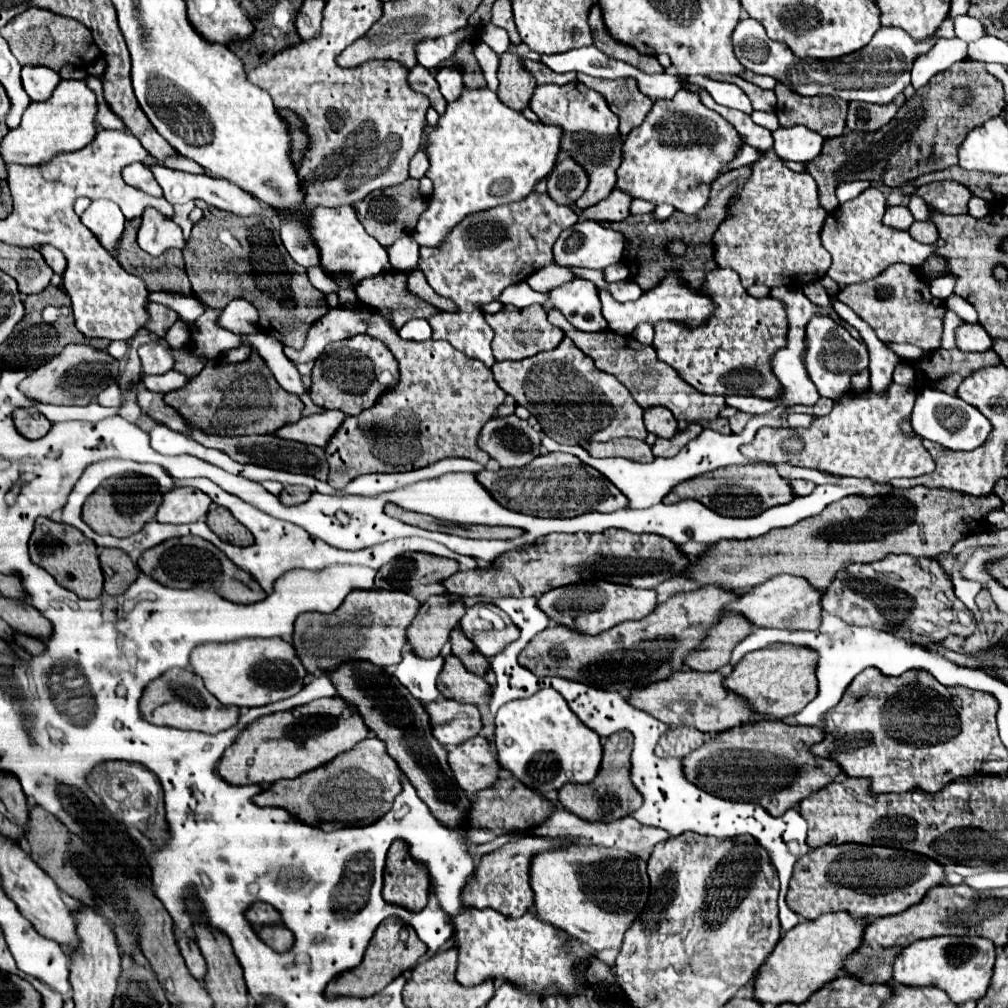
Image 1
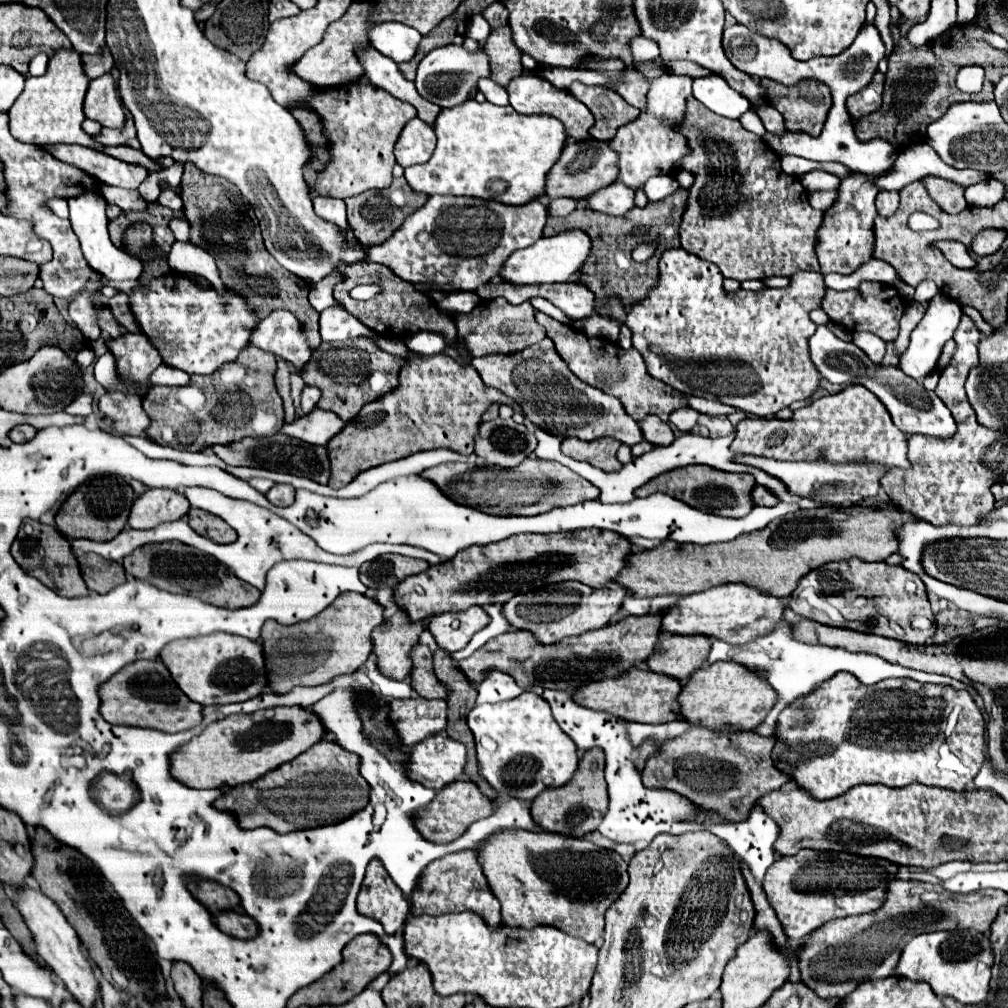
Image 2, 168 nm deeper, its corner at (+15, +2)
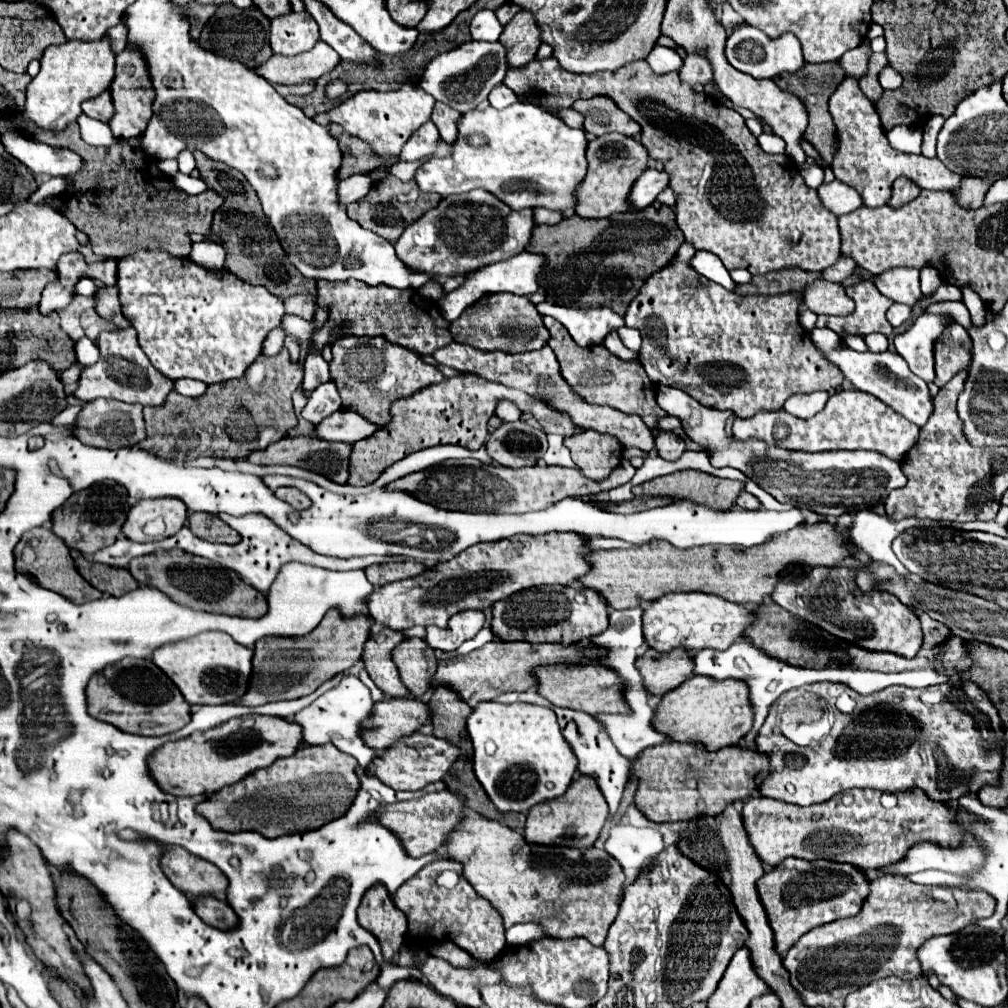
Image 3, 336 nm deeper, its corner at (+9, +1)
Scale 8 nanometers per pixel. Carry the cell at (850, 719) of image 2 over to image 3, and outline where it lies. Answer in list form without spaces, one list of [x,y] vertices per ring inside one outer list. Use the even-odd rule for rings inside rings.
[[[952,678],[948,684],[936,686],[936,690],[944,694],[944,704],[940,706],[926,706],[920,700],[920,690],[906,686],[890,686],[870,696],[862,696],[840,682],[810,684],[810,692],[824,698],[834,708],[836,722],[830,734],[818,746],[798,746],[780,732],[780,712],[770,710],[756,738],[758,750],[770,754],[772,770],[770,778],[766,778],[766,782],[762,782],[760,786],[762,796],[792,802],[798,806],[810,806],[826,802],[848,788],[874,788],[882,792],[920,788],[932,800],[950,802],[958,800],[964,794],[976,794],[984,784],[998,782],[998,774],[1002,768],[1002,722],[994,706],[988,702],[986,694],[976,684],[962,682],[960,678]],[[842,692],[848,692],[856,700],[856,708],[850,714],[844,714],[834,706],[836,698]]]

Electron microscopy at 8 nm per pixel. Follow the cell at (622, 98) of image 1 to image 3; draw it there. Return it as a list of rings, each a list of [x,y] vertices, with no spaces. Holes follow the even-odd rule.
[[[594,96],[588,100],[576,100],[574,110],[582,112],[586,116],[584,130],[590,136],[602,136],[608,132],[618,132],[624,136],[636,136],[640,134],[640,124],[634,122],[626,112],[622,112],[612,98],[606,96]]]

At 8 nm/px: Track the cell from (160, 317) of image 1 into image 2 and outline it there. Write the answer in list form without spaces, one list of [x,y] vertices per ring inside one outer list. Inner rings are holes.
[[[118,293],[118,295],[110,297],[110,299],[106,301],[106,305],[108,305],[108,309],[112,311],[114,319],[116,319],[122,327],[126,327],[126,331],[130,331],[130,333],[140,333],[140,327],[138,327],[136,319],[134,319],[134,315],[132,315],[132,311],[130,311],[128,295],[126,295],[126,293]]]

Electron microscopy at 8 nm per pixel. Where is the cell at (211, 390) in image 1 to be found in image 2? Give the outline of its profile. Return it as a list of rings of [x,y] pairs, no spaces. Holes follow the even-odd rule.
[[[248,347],[244,353],[246,381],[242,387],[226,387],[220,375],[192,375],[188,387],[152,387],[142,407],[150,417],[146,435],[158,445],[170,445],[184,451],[202,451],[212,445],[230,445],[244,437],[268,437],[284,425],[282,399],[274,385],[276,357],[258,347]]]

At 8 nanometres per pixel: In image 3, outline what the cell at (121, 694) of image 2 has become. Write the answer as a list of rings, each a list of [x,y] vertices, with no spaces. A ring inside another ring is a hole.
[[[124,658],[114,666],[96,674],[86,688],[88,710],[94,718],[108,722],[124,732],[142,736],[162,736],[184,728],[192,714],[176,684],[152,662],[138,658]]]

